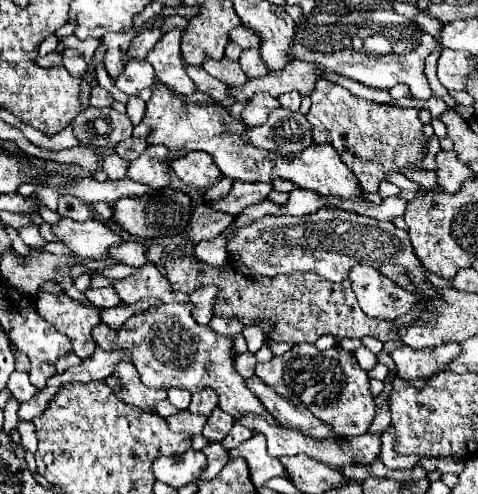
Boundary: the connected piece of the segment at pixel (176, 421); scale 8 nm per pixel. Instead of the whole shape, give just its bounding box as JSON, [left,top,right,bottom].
[167,410,207,436]

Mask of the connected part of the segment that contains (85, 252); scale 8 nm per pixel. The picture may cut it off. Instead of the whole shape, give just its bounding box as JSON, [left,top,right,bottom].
[51,218,125,260]

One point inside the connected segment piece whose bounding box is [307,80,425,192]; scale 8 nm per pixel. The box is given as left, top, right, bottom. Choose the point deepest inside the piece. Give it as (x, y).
(373, 139)

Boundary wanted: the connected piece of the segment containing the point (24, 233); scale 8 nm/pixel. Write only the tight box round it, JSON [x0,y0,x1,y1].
[19,226,47,246]

